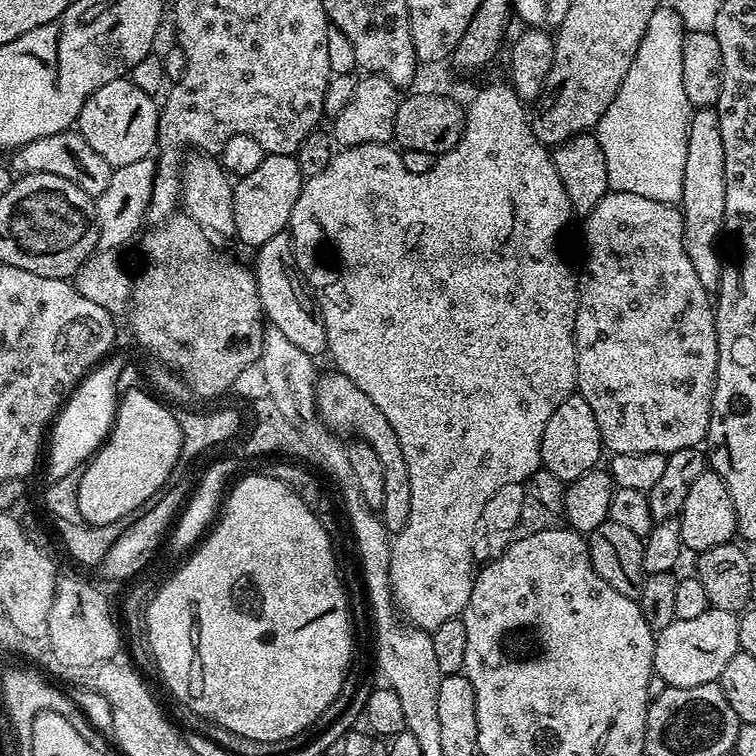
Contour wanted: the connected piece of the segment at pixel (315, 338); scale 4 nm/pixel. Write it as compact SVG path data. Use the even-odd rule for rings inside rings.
M287 231L274 234L270 242L255 249L254 256L256 256L254 275L258 286L258 298L262 302L267 323L282 330L282 334L306 355L313 358L320 358L320 355L323 357L328 347L324 320L320 317L320 309L304 277L296 269L291 235Z

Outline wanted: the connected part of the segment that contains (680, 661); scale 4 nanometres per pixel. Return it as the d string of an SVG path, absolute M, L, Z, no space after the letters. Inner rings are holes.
M708 607L698 618L675 620L670 626L655 633L654 662L655 675L662 677L670 688L689 688L703 684L717 683L726 670L726 662L740 651L738 646L739 615L735 612Z

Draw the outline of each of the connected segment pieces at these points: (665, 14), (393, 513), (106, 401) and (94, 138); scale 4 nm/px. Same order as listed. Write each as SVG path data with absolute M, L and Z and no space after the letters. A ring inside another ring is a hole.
M661 6L650 14L650 22L646 25L646 34L634 54L634 62L630 62L630 70L626 70L626 78L622 78L622 86L618 86L618 94L614 94L614 102L610 102L610 110L602 114L602 118L596 124L594 135L602 146L602 154L606 158L606 174L608 186L611 191L625 192L626 194L639 194L642 198L654 198L654 202L679 205L682 198L682 174L686 170L686 142L688 141L688 121L690 119L690 105L686 98L686 86L682 86L682 46L686 29L682 18L670 6Z
M331 370L319 377L316 382L316 410L319 419L333 433L353 432L353 437L359 438L363 443L374 446L374 454L378 454L378 462L382 462L382 470L386 474L386 498L382 502L379 511L389 533L395 534L406 526L406 518L410 518L410 474L406 470L406 458L402 458L402 446L398 446L398 434L386 422L386 414L346 378L338 370Z
M96 368L91 369L77 384L75 391L65 401L53 421L46 450L48 478L51 481L73 475L84 463L87 463L99 451L115 423L116 409L113 405L115 398L112 392L115 382L110 382L106 378L102 380L96 378L98 378L98 371Z
M128 78L106 82L106 86L94 90L94 94L86 98L78 121L80 136L86 138L90 147L97 154L102 154L113 169L149 159L157 147L159 130L160 108L157 101L138 90L138 86L134 86Z

